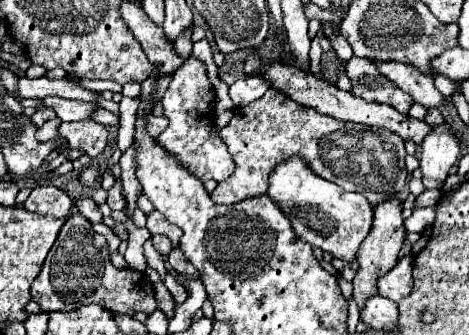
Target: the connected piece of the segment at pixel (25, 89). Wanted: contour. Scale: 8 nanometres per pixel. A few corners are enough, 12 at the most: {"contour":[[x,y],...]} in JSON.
{"contour":[[19,78],[19,96],[97,102],[91,90],[69,80]]}

